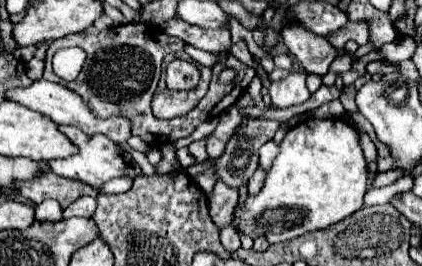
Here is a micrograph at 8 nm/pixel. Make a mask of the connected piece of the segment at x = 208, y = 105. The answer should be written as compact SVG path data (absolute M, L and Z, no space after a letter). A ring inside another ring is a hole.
M128 23L128 25L118 25L114 29L108 29L108 31L96 31L96 27L88 27L88 31L82 31L80 35L68 35L68 37L54 41L54 45L50 45L48 55L44 59L46 61L44 79L60 83L60 85L72 89L74 93L78 93L84 99L84 103L88 103L88 107L92 109L92 113L96 117L106 119L112 115L126 115L126 119L132 119L132 135L140 137L148 145L164 145L164 143L172 143L176 139L188 137L202 121L222 115L230 105L236 103L236 99L246 91L252 77L256 75L256 71L252 67L246 67L234 55L220 53L220 63L212 67L212 83L210 83L210 89L204 95L204 99L184 117L174 117L168 121L156 119L152 115L150 101L156 91L156 81L160 79L160 63L168 53L182 51L182 47L184 47L184 41L164 35L156 25ZM62 47L80 47L88 55L80 75L70 83L66 83L64 79L60 79L52 73L52 55L54 55L54 51L58 51ZM228 67L236 71L236 81L220 83L218 75Z

